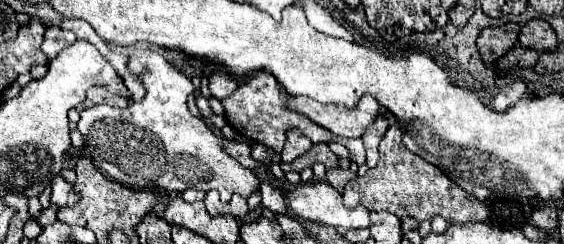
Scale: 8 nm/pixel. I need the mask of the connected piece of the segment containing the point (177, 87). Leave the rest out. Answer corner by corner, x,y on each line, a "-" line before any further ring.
148,46
134,50
128,66
146,88
144,102
132,102
126,108
92,106
80,112
82,118
78,122
78,130
84,136
84,150
100,172
124,186
142,190
218,190
224,204
234,192
248,198
258,190
258,176
226,154
220,146
220,138
202,120
190,114
188,98
194,92
190,78

